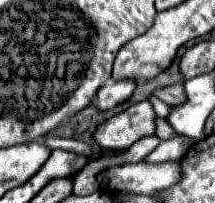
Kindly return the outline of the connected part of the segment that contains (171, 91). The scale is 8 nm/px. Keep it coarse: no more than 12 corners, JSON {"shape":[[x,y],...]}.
{"shape":[[174,84],[156,92],[156,98],[170,106],[186,102],[182,84]]}

